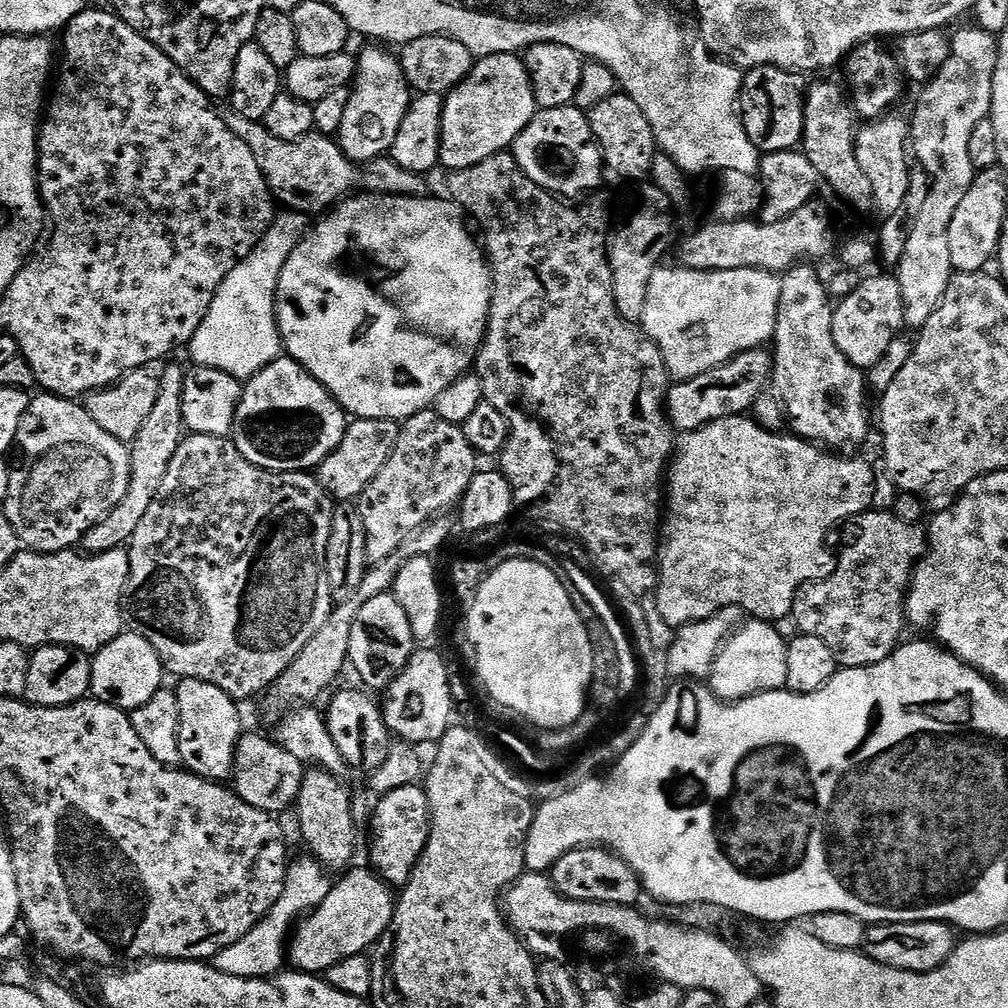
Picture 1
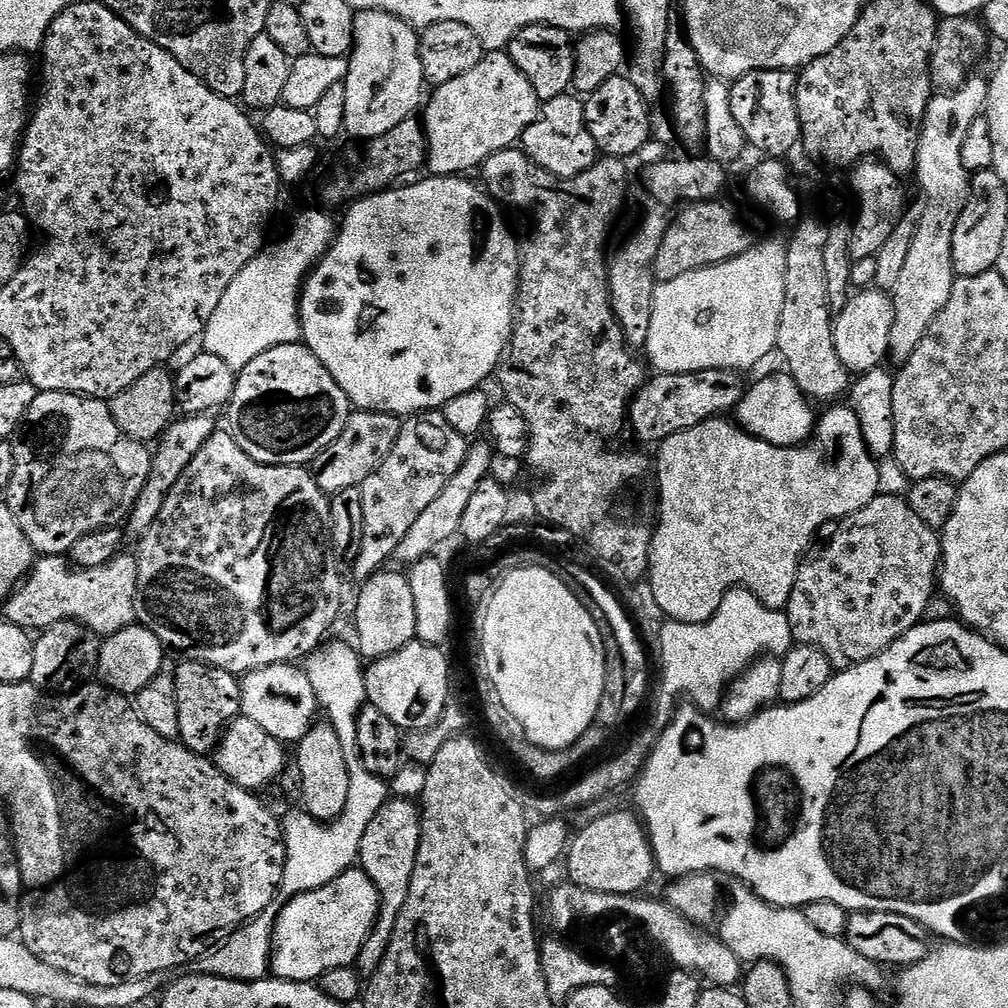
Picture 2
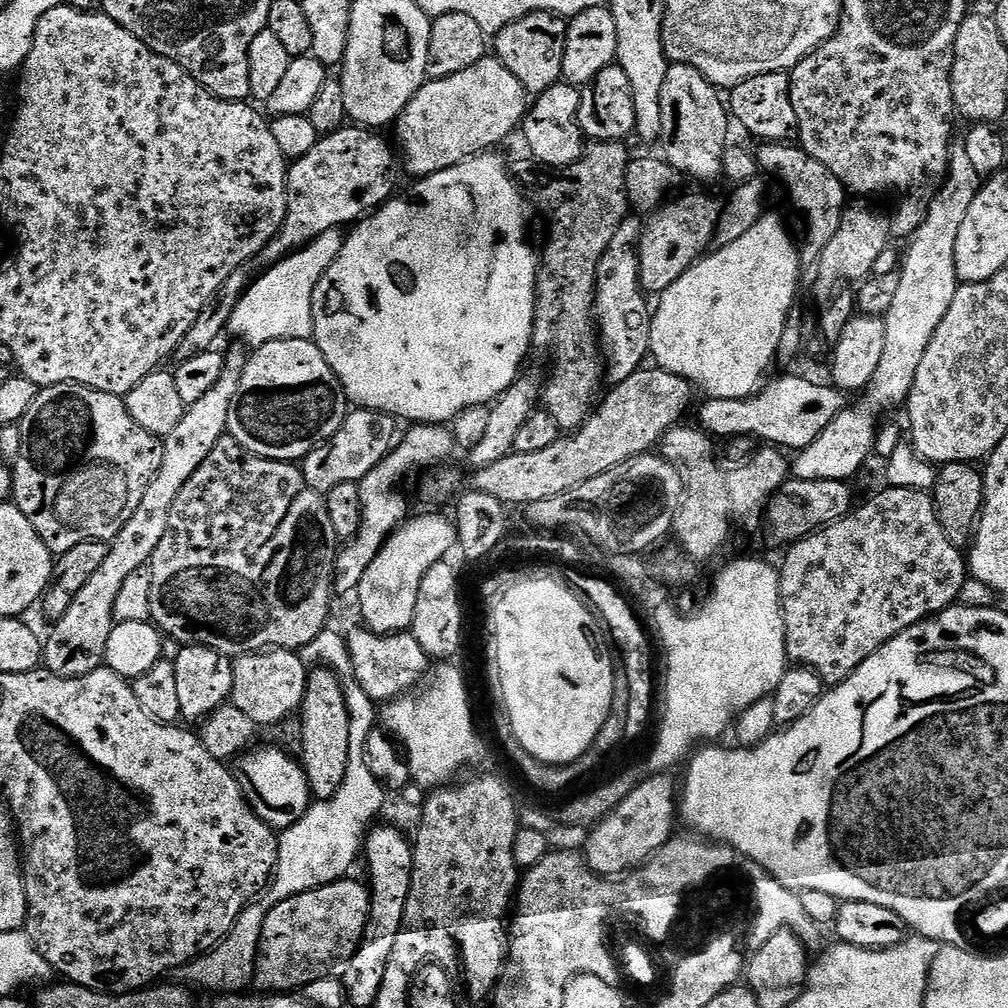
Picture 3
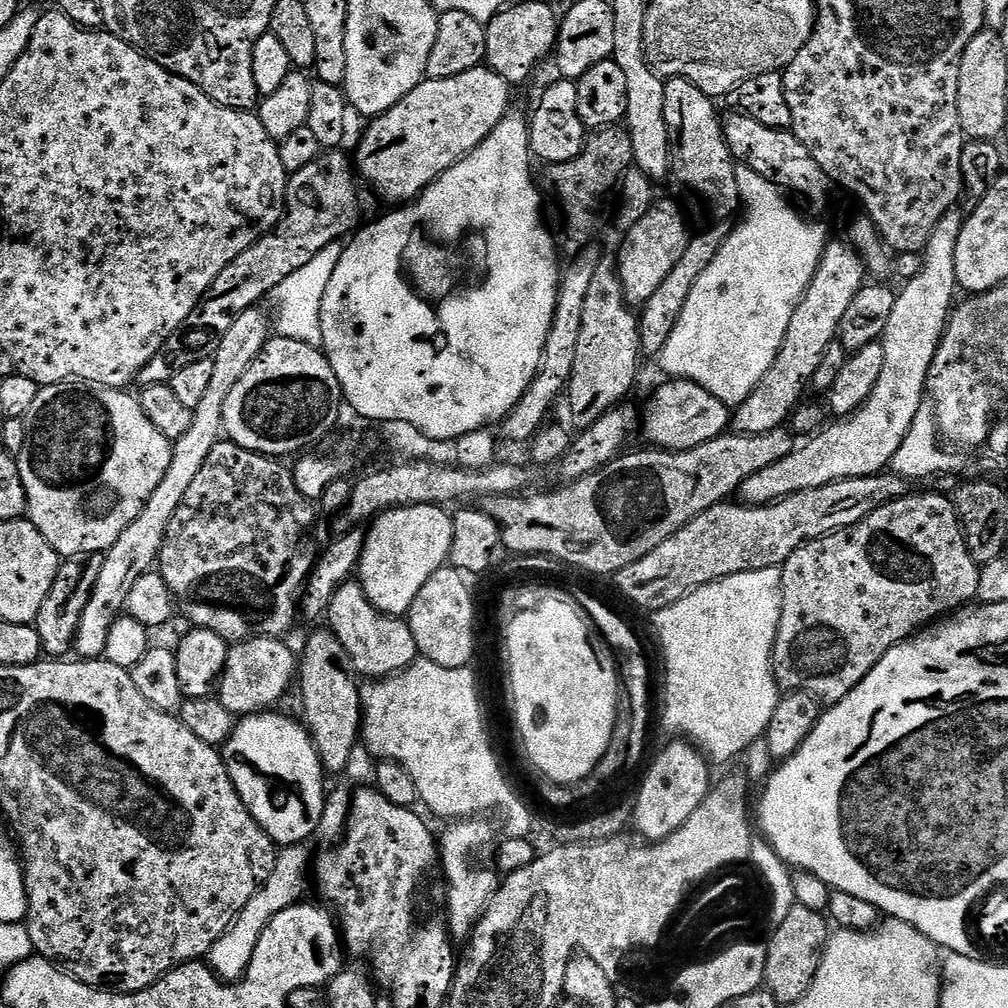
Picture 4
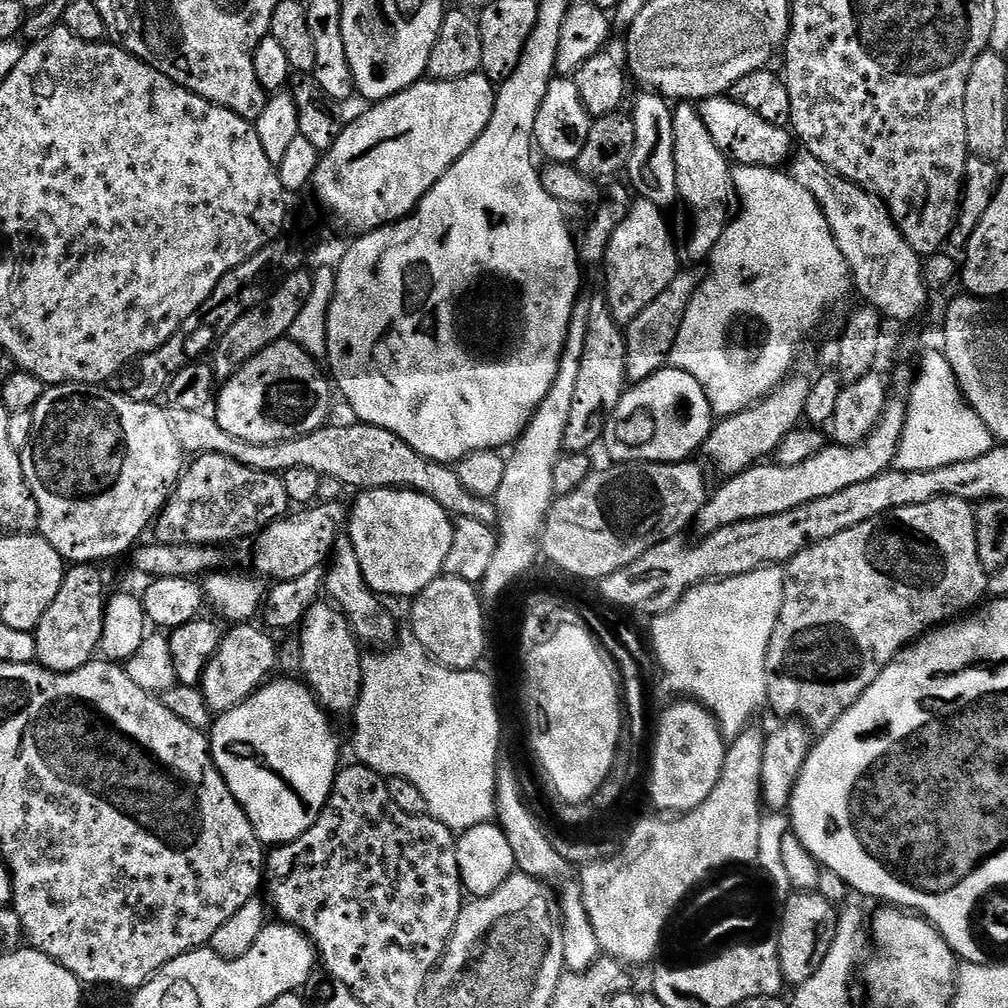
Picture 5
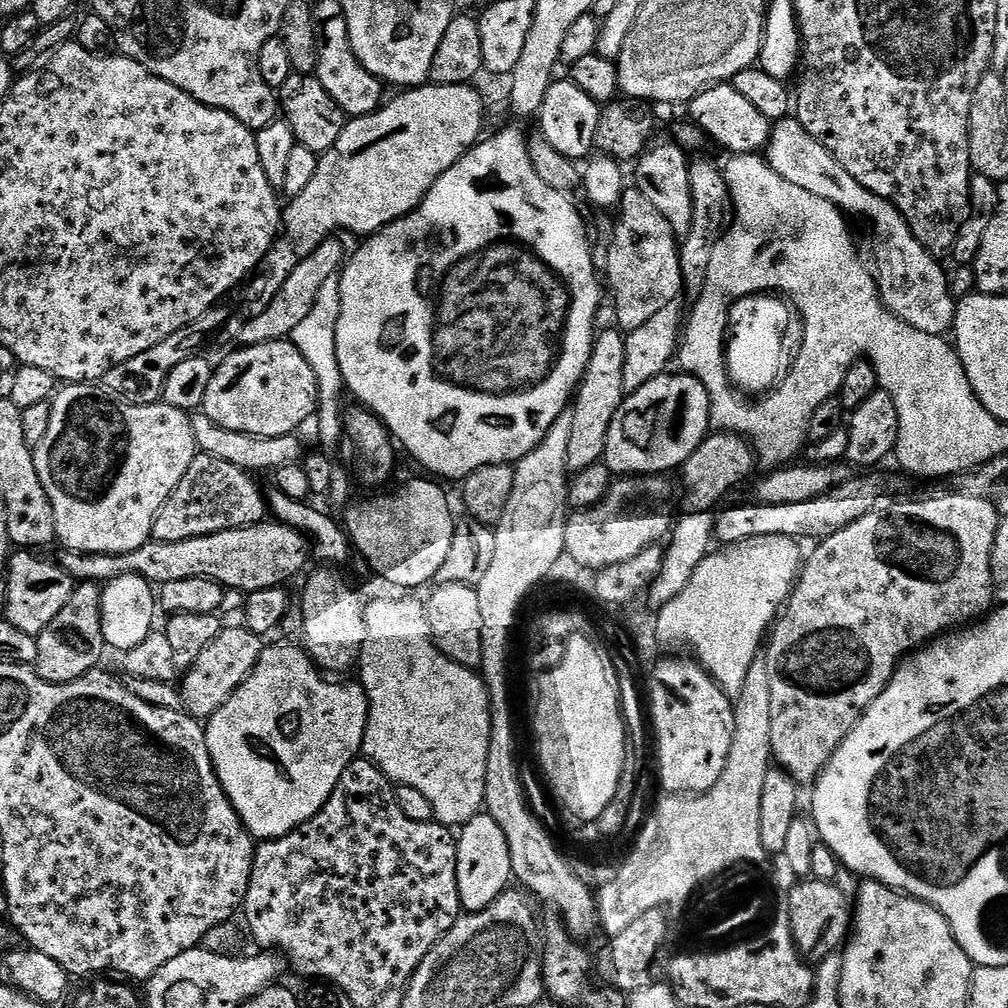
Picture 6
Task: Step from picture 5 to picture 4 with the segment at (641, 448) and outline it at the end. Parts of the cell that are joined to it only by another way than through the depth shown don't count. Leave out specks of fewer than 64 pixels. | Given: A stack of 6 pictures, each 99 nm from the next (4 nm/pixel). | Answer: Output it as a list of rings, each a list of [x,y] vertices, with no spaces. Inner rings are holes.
[[[669,379],[668,384],[664,384],[652,396],[652,401],[648,404],[648,409],[642,412],[642,436],[649,440],[651,447],[665,452],[684,452],[694,446],[702,446],[710,442],[715,436],[725,435],[730,424],[729,405],[723,404],[714,394],[710,394],[702,386],[698,386],[689,380]]]

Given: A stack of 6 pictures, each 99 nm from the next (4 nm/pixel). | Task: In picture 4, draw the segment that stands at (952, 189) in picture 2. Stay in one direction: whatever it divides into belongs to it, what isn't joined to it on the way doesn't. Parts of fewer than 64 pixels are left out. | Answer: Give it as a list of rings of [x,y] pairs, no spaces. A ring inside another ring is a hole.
[[[960,210],[944,215],[922,253],[924,265],[920,273],[904,289],[899,289],[894,311],[890,313],[890,322],[882,337],[886,354],[882,361],[882,375],[870,392],[870,398],[851,416],[832,422],[836,424],[813,435],[809,439],[813,440],[805,448],[804,445],[797,447],[796,451],[782,458],[782,462],[774,462],[774,466],[766,466],[766,470],[750,474],[750,478],[742,482],[738,493],[744,504],[760,508],[763,504],[774,504],[787,496],[814,490],[830,482],[878,476],[891,465],[894,454],[898,454],[898,446],[902,446],[906,434],[910,434],[910,426],[918,410],[926,404],[930,366],[944,336],[948,318],[952,315],[952,295],[958,292],[954,250],[965,219],[964,212]]]

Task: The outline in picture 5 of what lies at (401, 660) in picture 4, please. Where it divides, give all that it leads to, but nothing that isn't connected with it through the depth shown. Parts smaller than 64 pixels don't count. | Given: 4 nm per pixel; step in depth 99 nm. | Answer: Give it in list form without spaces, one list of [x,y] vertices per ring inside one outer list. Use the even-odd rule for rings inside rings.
[[[346,534],[338,537],[336,546],[332,549],[330,563],[325,571],[324,590],[327,595],[330,594],[329,599],[344,613],[352,632],[363,645],[388,648],[397,643],[400,634],[396,620],[386,612],[381,597],[365,582],[365,575],[362,574],[362,568],[358,563],[358,554],[354,551],[354,542]]]

